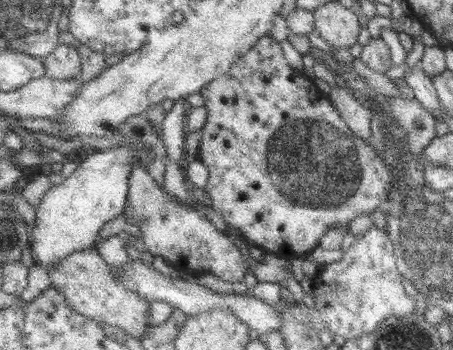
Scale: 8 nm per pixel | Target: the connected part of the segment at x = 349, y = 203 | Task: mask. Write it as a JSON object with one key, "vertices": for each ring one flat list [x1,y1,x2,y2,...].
{"vertices":[[270,34,258,40,245,55,242,55,240,59,234,62,229,74,213,79,200,94,204,99,204,106,208,110,206,123,202,129,203,145,200,154,200,159,204,162,209,172,208,184,204,189,207,200,212,199,212,204,208,205,212,208,212,216,220,226,230,225,238,232,242,232,242,238,250,240,250,242,265,252,274,253,285,261,292,261,295,258,307,258,309,252,314,247,318,247,320,237,330,228,344,228,344,230,348,231,350,222,356,216,368,215,374,209,385,206,390,189,395,183,395,172,391,170,389,164,386,164,381,156,378,156,374,144,360,139,348,128,329,96,316,86,313,78,309,78,304,73,298,73,298,71,294,71,290,67,284,60,280,43,276,43]]}

